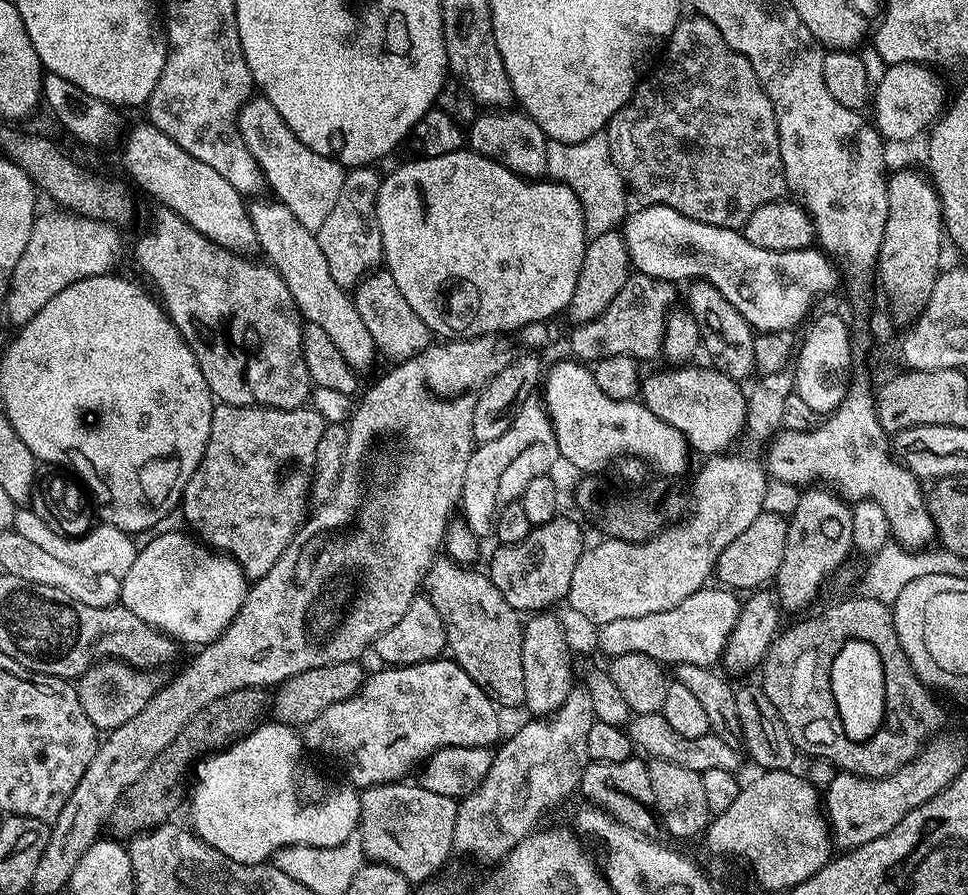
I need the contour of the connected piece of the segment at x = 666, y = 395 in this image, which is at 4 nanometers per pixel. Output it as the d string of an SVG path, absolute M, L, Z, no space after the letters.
M676 366L668 370L672 372L652 372L649 376L647 373L640 381L639 399L659 420L681 432L695 451L697 448L701 454L727 453L745 431L745 389L711 366L692 367Z

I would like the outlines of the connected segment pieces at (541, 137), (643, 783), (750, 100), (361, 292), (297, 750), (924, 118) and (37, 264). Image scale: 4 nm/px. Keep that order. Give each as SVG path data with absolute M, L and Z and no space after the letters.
M484 110L466 132L466 144L479 156L490 158L506 170L525 178L540 178L547 173L546 150L550 141L544 131L523 110Z
M633 758L626 762L591 761L584 765L580 779L579 795L584 795L589 805L601 808L615 820L622 821L641 836L659 837L662 832L660 815L654 802L654 790L650 787L650 770L643 759Z
M692 14L692 17L681 19L666 41L668 49L664 52L664 61L641 79L632 91L632 97L624 103L622 110L612 115L606 135L610 154L618 174L624 179L625 185L630 189L633 197L641 196L645 205L661 204L678 210L678 214L686 214L686 218L694 218L698 222L713 224L719 228L743 229L744 223L758 210L758 206L772 204L775 200L785 195L784 167L780 157L780 143L778 142L778 122L774 118L774 106L770 106L770 98L766 98L766 92L762 90L762 84L758 82L758 76L754 74L754 68L745 56L738 54L722 38L718 26L710 22L705 16Z
M373 270L358 281L354 291L351 293L354 306L358 310L358 315L362 318L366 330L370 330L370 338L374 338L376 343L376 351L381 357L392 360L388 362L399 362L408 360L412 356L418 356L420 351L433 343L433 333L428 331L426 322L422 322L422 318L418 318L418 314L414 314L414 310L410 310L410 306L406 302L406 298L402 298L402 290L398 290L398 286L394 282L394 278L386 270Z
M261 723L227 748L205 755L195 765L191 831L214 846L214 850L226 854L226 858L234 858L234 862L243 864L271 861L279 848L290 846L342 846L342 842L357 835L360 826L360 792L347 782L339 784L336 780L319 780L314 773L307 772L300 765L306 757L301 733L291 724L268 723Z
M891 64L883 70L870 96L871 119L876 131L885 141L891 142L912 140L920 131L931 129L942 111L939 78L931 76L927 67L914 64Z
M69 210L54 211L45 216L44 213L37 215L30 230L30 242L26 242L26 250L22 250L18 266L14 266L6 307L16 326L30 322L30 318L34 318L54 294L62 294L66 286L74 286L74 282L82 282L91 276L109 275L120 260L120 236L116 233L116 224L92 220Z

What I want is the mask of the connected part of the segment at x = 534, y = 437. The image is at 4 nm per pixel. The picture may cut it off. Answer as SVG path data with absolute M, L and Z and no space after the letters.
M533 394L528 397L528 401L522 405L512 419L512 425L494 442L480 444L475 449L474 455L466 466L464 475L464 485L460 487L460 504L464 515L462 520L468 524L470 530L479 538L491 537L496 530L496 519L498 514L502 514L502 506L510 506L513 502L519 501L520 495L526 490L526 485L535 476L547 476L553 470L552 467L558 464L560 451L556 445L556 435L552 429L552 423L548 421L548 412L544 409L541 397Z

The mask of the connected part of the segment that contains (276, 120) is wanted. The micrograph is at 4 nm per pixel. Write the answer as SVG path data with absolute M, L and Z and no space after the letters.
M263 98L246 101L236 118L236 127L256 165L263 170L270 192L272 188L271 195L285 204L290 214L294 214L294 218L306 226L306 230L317 232L322 222L326 222L330 210L334 210L334 202L338 202L338 193L342 190L346 175L344 165L322 154L314 154L314 150L306 147L290 130L290 126L282 122L282 114L278 114L278 110L274 110L274 106Z

